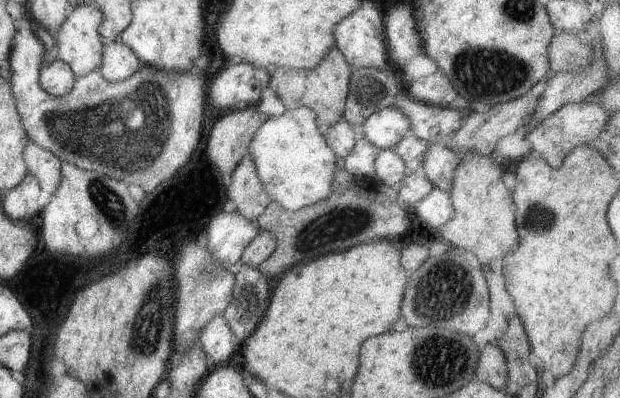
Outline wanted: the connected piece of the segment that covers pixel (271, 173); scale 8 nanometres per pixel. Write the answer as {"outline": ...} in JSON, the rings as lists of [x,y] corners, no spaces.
{"outline":[[[300,107],[288,109],[282,116],[269,117],[255,132],[248,147],[259,181],[264,190],[287,211],[297,211],[329,196],[336,155],[326,144],[323,131],[316,124],[316,115]]]}

